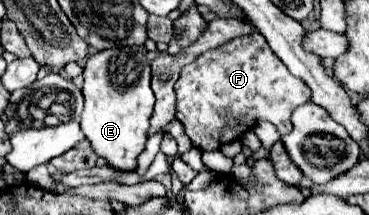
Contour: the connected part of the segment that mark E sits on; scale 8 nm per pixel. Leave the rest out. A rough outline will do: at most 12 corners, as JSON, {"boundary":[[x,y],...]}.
{"boundary":[[137,47],[97,51],[81,131],[111,169],[137,171],[155,105]]}

